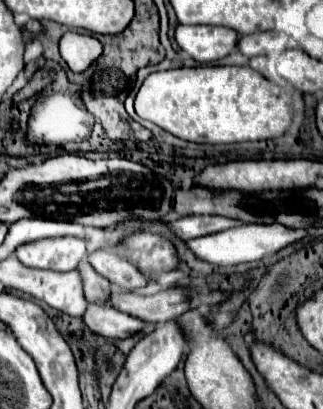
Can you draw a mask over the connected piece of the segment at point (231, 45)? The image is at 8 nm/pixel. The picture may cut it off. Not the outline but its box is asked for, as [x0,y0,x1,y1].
[178,26,238,62]

